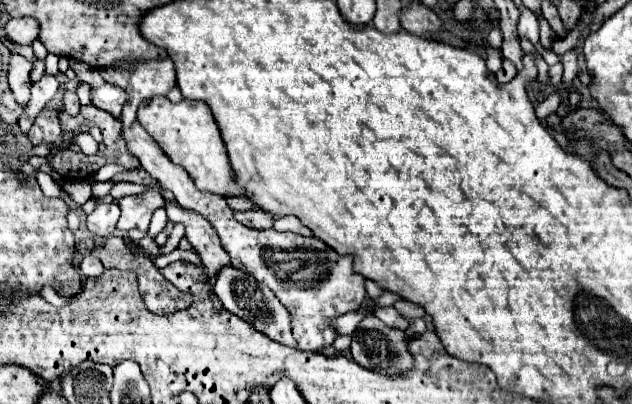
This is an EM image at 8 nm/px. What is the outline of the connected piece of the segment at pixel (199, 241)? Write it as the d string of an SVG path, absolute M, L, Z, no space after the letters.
M174 200L166 202L164 208L168 212L170 222L184 224L186 238L192 244L192 248L200 254L200 260L202 260L208 276L214 278L216 270L220 270L224 264L230 264L228 252L224 252L224 248L216 236L216 230L202 214L198 214L194 210L186 210Z

